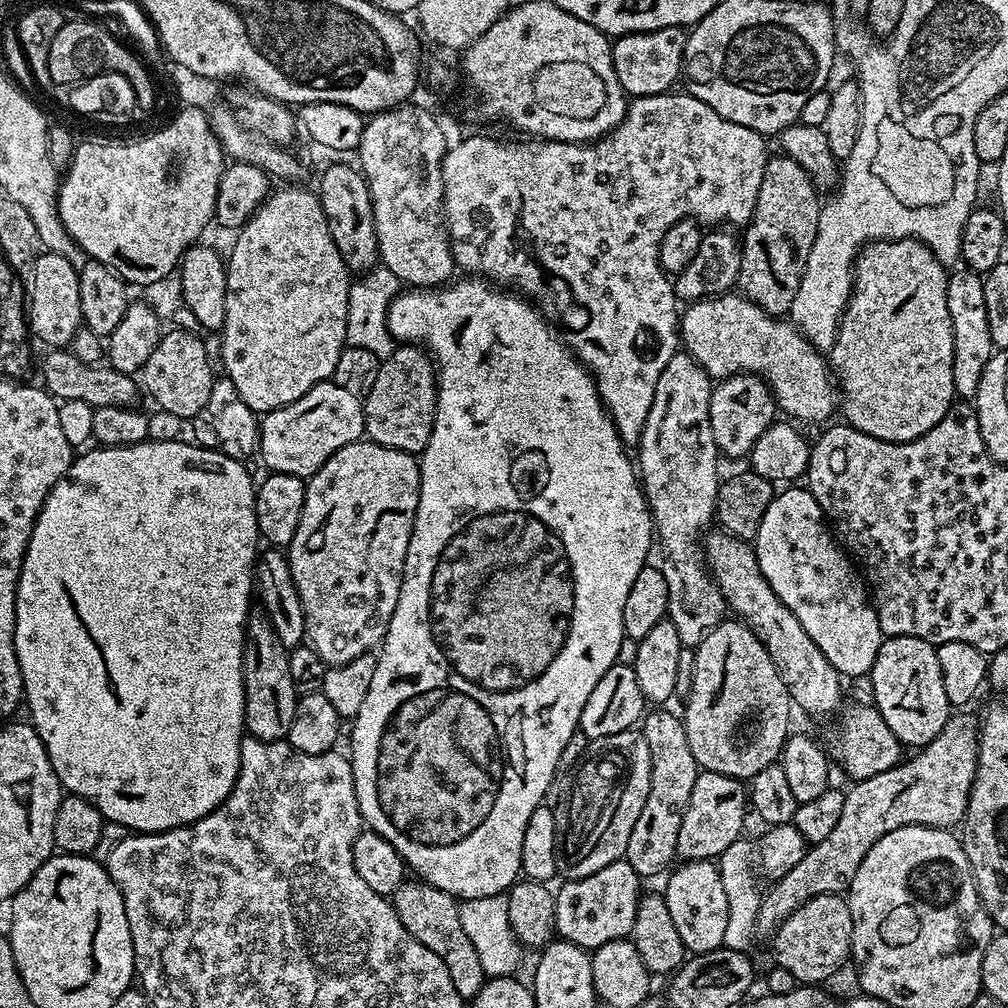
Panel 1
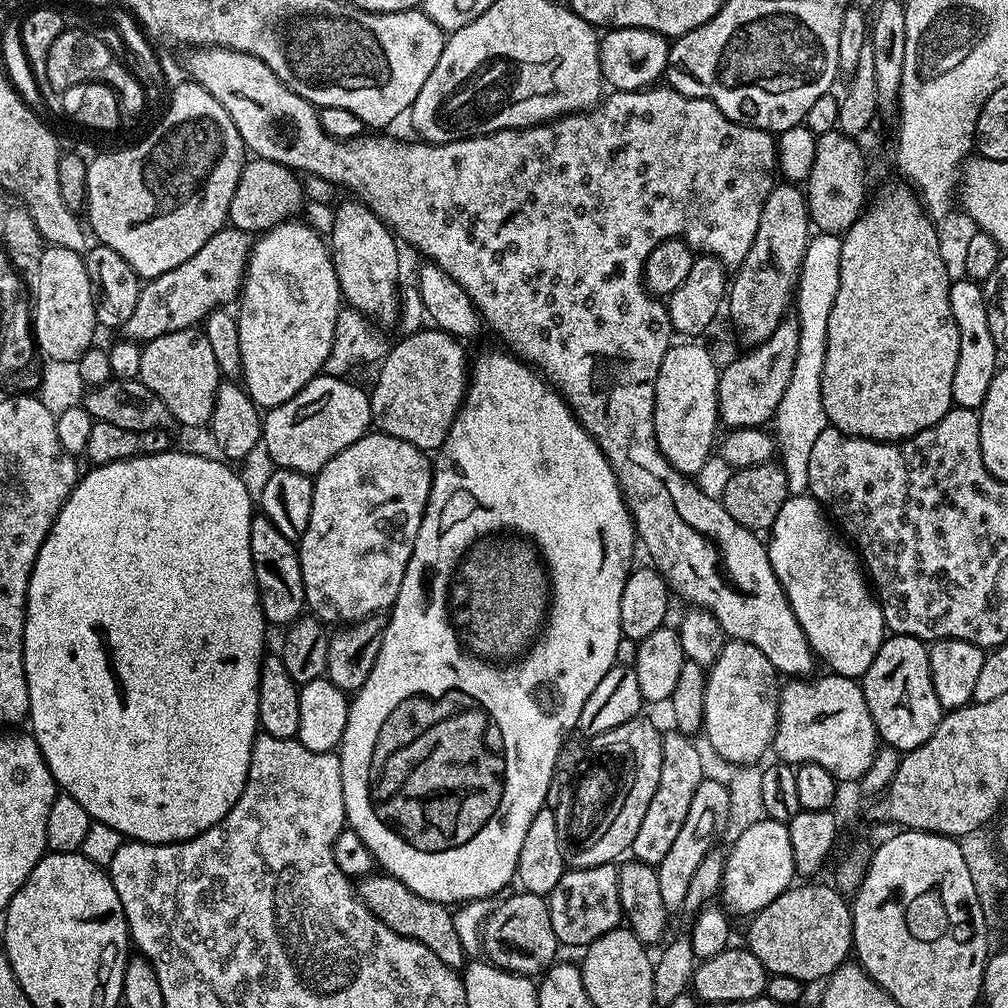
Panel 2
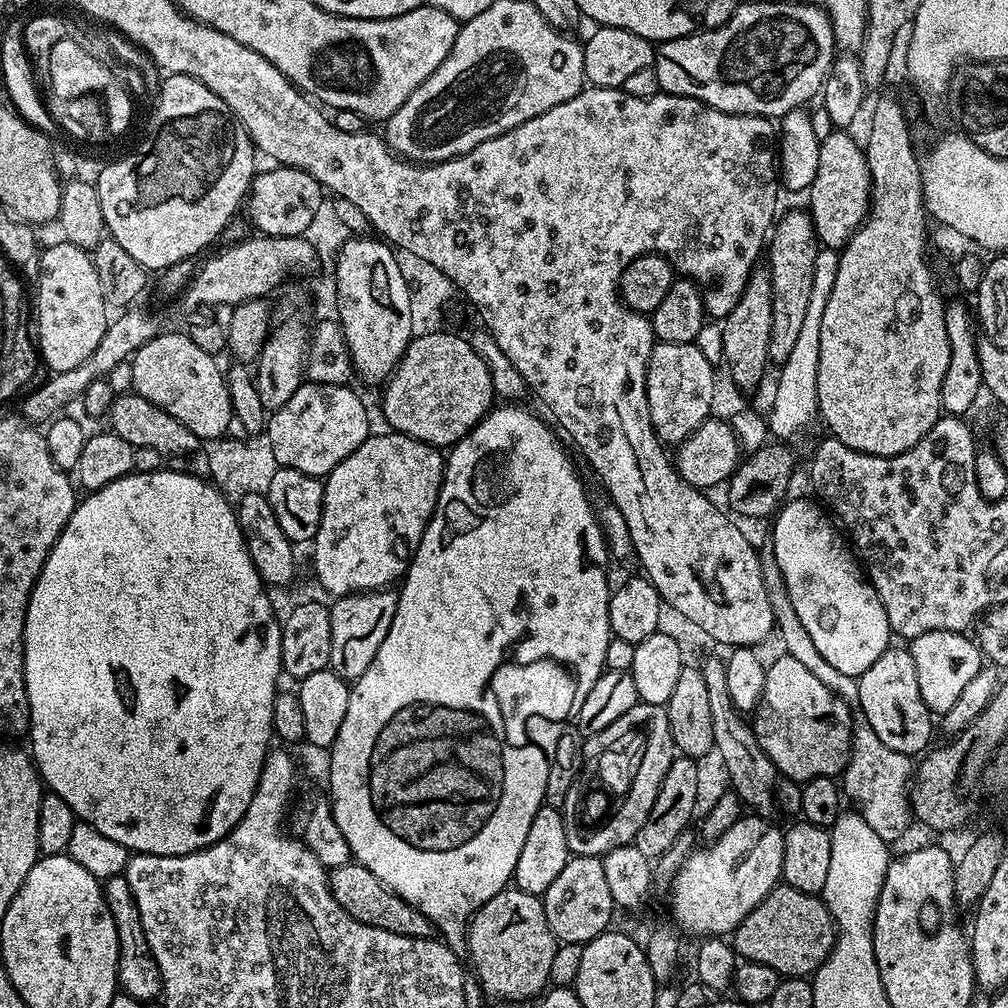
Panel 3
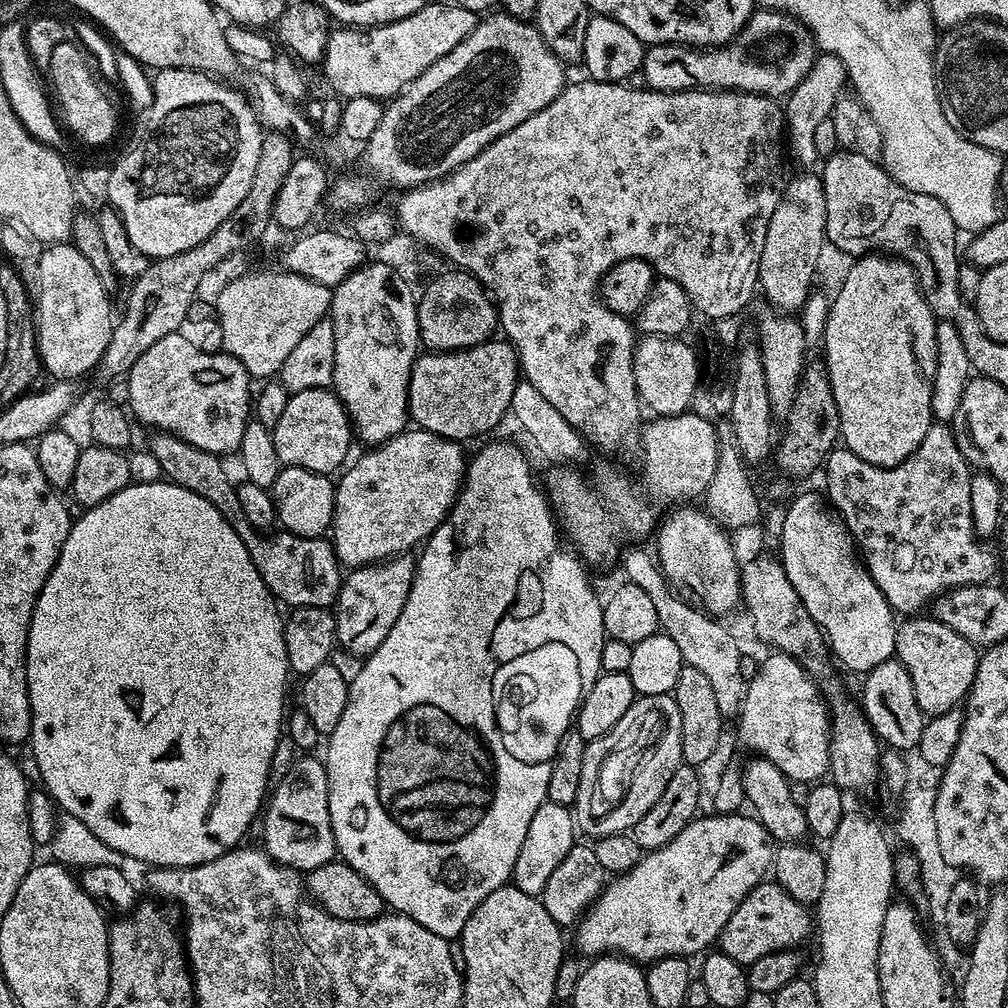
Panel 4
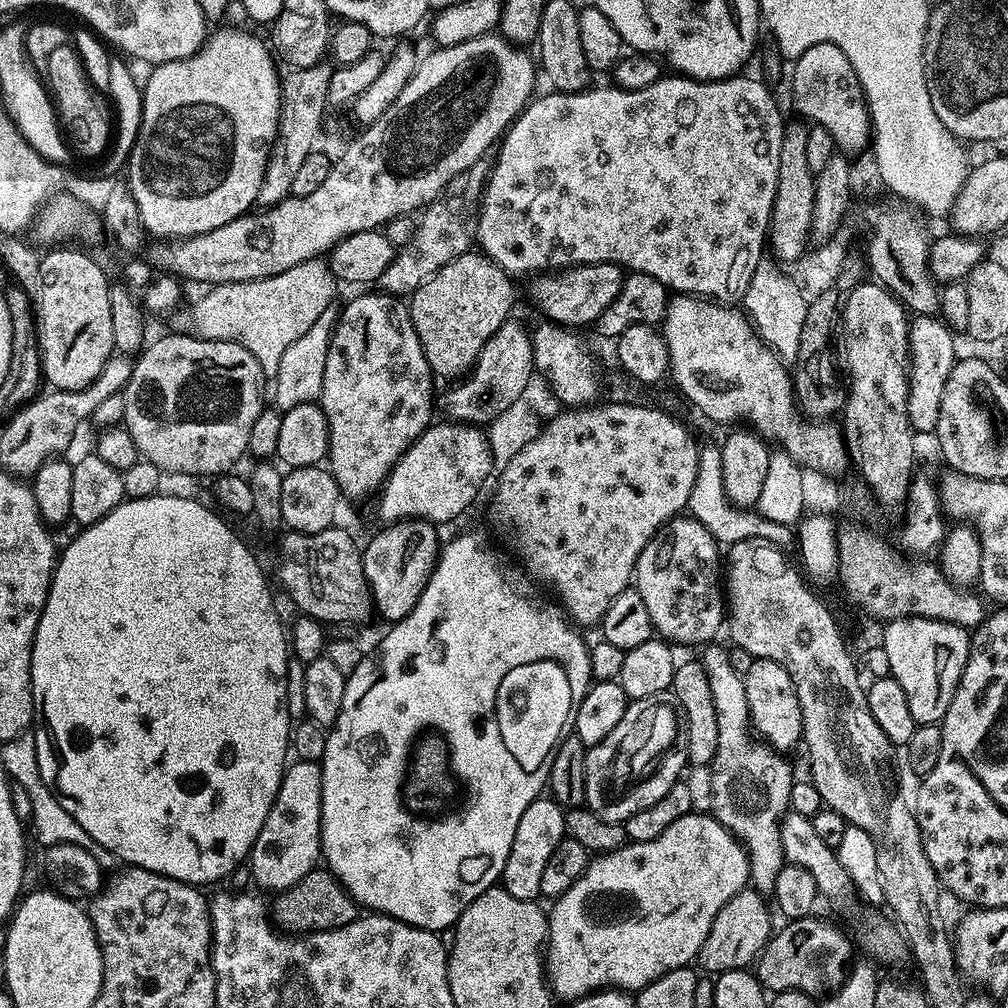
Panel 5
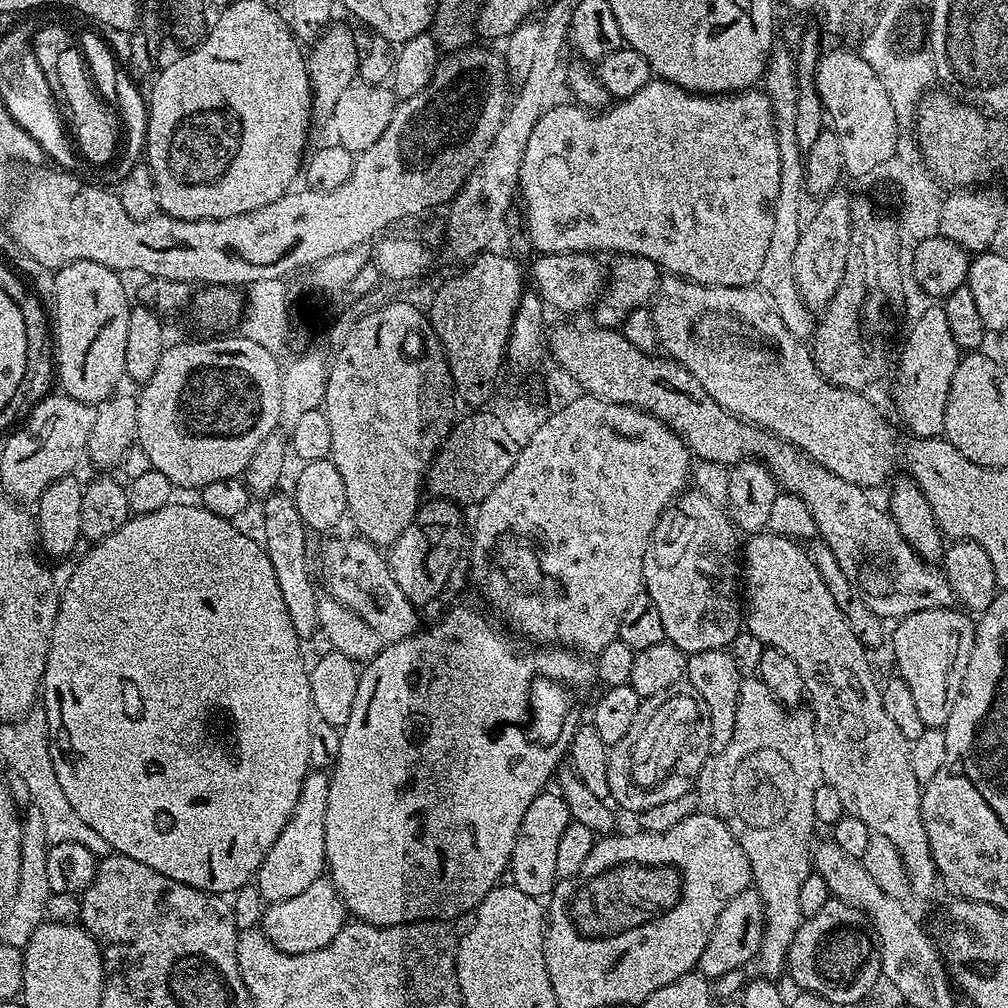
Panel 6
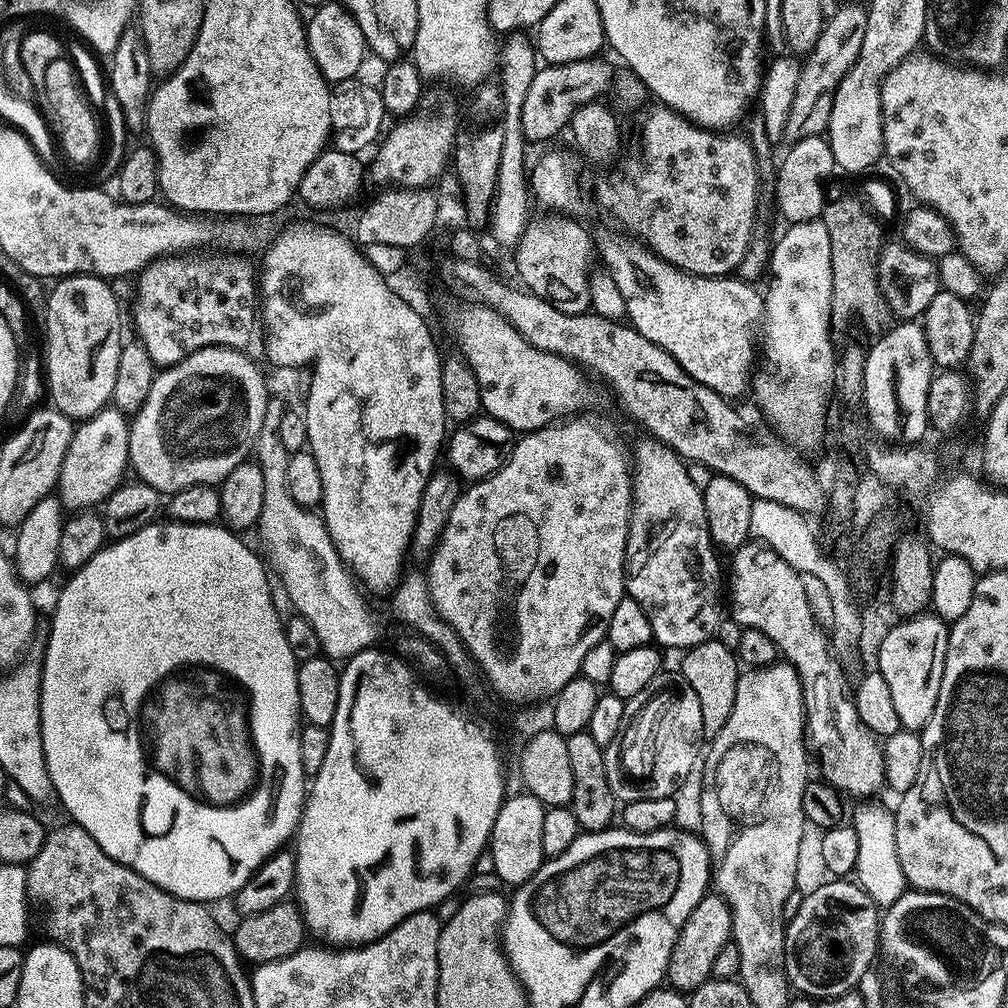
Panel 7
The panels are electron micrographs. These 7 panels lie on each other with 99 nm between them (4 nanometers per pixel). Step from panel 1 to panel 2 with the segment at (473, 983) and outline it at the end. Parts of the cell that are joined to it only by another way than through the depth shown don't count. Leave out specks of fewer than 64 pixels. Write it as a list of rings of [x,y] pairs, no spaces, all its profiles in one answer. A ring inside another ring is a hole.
[[[369,874],[358,884],[359,898],[368,907],[370,914],[374,914],[378,922],[394,930],[394,934],[416,940],[422,946],[426,946],[426,950],[434,950],[434,954],[438,954],[438,958],[442,958],[442,962],[446,962],[448,968],[463,969],[466,963],[466,953],[462,946],[462,938],[458,938],[454,930],[452,912],[445,905],[430,902],[430,898],[422,898],[414,894],[414,890],[398,882],[398,878],[387,874],[376,875]]]

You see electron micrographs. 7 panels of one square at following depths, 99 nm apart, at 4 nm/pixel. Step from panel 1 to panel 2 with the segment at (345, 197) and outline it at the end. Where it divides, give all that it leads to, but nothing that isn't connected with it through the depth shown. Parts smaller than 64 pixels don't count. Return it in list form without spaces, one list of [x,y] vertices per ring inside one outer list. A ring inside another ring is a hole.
[[[348,198],[341,199],[335,205],[332,214],[332,227],[330,229],[330,251],[334,262],[334,274],[338,274],[340,295],[348,300],[355,311],[360,312],[377,325],[392,324],[400,312],[400,296],[396,293],[396,283],[400,280],[400,252],[396,249],[397,237],[388,225],[376,217],[361,200]]]

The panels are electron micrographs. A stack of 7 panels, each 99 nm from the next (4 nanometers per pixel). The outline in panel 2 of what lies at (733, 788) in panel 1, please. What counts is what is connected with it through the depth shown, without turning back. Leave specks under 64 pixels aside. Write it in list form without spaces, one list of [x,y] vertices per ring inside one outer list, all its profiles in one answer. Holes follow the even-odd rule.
[[[705,779],[698,786],[698,790],[694,790],[694,798],[690,802],[686,822],[682,822],[682,830],[678,830],[666,858],[662,858],[662,862],[655,865],[658,886],[662,889],[662,902],[666,904],[669,914],[681,911],[694,870],[698,869],[702,858],[706,858],[712,848],[717,847],[716,839],[719,838],[720,831],[724,827],[726,829],[729,827],[733,807],[732,793],[722,782]]]

